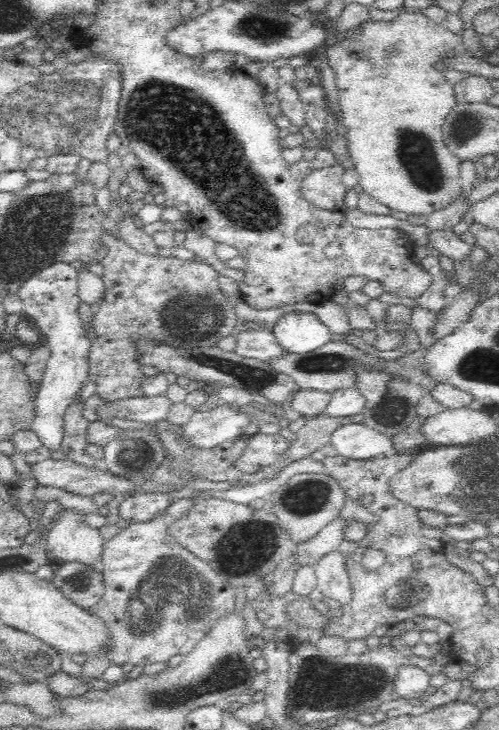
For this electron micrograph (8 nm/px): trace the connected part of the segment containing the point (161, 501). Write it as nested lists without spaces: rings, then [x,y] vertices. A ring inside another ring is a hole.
[[[139,493],[120,503],[119,516],[122,523],[147,521],[162,512],[172,501],[168,493]]]

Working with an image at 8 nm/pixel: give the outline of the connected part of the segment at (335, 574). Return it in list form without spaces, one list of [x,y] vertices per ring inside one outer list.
[[[340,548],[336,550],[330,550],[326,552],[320,560],[314,565],[315,566],[315,577],[317,582],[317,589],[326,596],[331,597],[344,604],[351,598],[351,588],[349,587],[349,574],[346,570],[346,560],[347,557],[343,554]]]

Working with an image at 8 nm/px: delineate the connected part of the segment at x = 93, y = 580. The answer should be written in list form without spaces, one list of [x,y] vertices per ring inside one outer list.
[[[59,562],[54,569],[52,583],[68,600],[88,609],[102,598],[104,575],[99,568],[82,562]]]

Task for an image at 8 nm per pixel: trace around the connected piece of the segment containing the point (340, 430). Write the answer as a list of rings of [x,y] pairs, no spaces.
[[[348,421],[339,425],[330,436],[330,444],[336,449],[336,454],[352,460],[366,460],[370,456],[390,457],[394,454],[390,438],[360,421]]]

